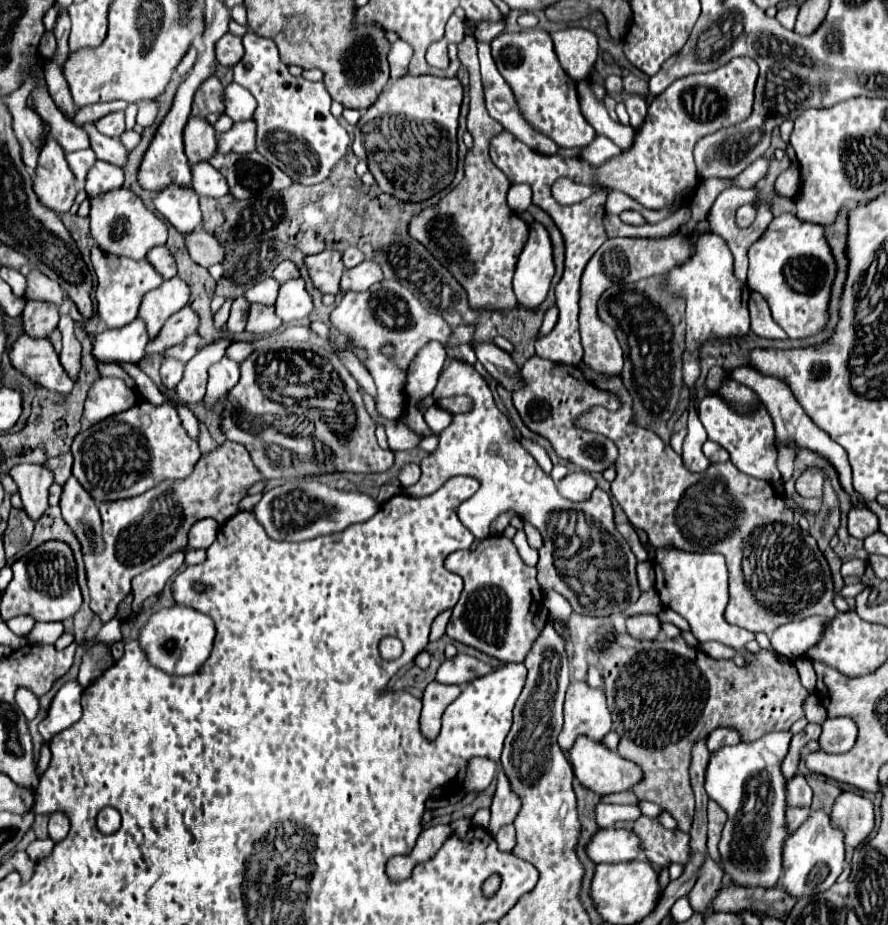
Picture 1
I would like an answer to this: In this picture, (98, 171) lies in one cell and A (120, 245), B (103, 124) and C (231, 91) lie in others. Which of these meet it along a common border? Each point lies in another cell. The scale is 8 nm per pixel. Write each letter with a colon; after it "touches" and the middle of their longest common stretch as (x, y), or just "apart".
A: touches (104, 192)
B: apart
C: apart

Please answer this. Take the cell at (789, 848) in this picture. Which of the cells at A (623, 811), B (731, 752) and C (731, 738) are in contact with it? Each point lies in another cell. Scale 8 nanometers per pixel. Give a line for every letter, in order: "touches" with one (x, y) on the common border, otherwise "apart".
A: apart
B: touches (781, 860)
C: apart

